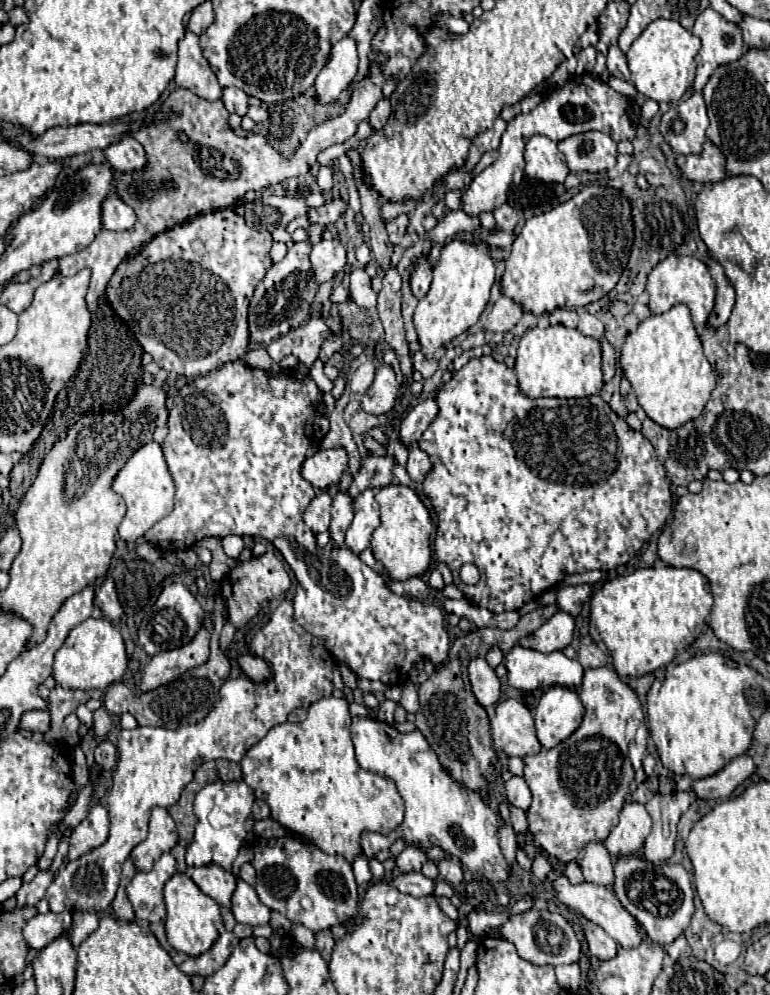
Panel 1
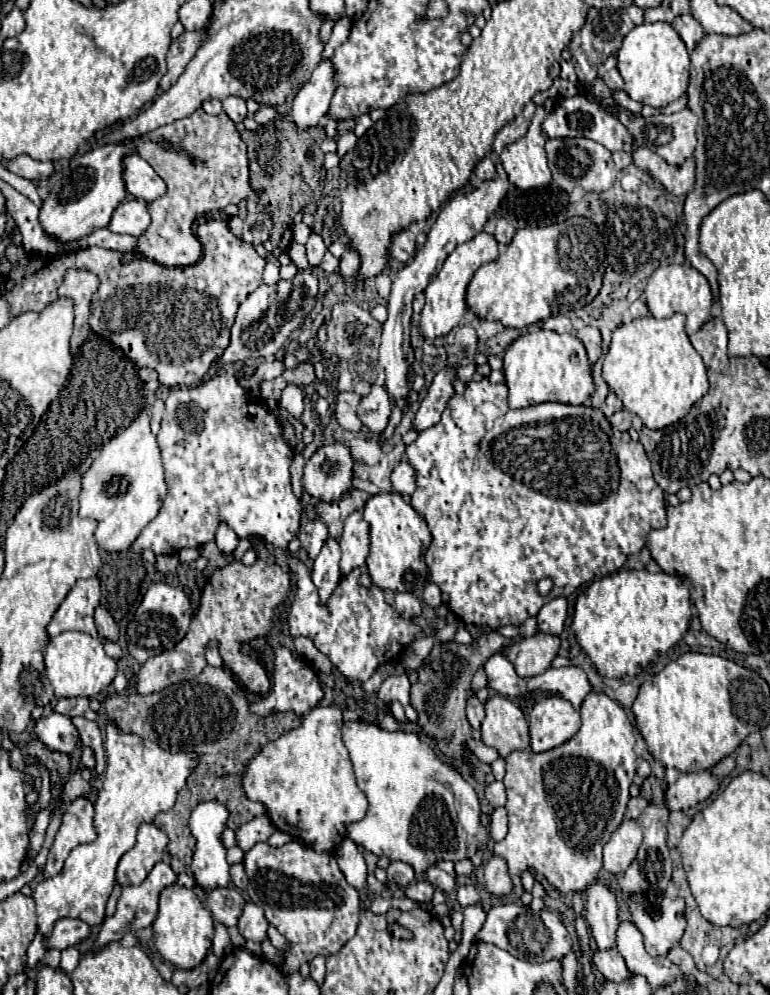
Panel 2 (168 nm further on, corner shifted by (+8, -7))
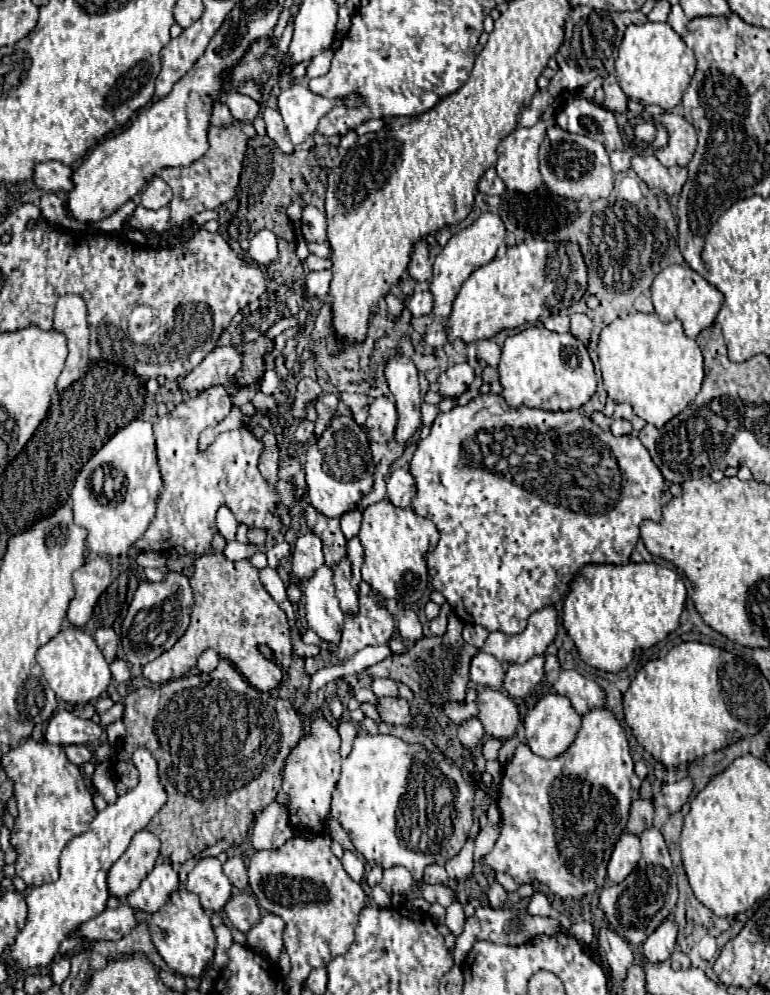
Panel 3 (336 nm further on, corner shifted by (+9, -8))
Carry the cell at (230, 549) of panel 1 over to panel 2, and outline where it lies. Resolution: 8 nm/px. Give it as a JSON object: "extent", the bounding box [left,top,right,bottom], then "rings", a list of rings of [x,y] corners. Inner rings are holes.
{"extent":[215,523,239,553],"rings":[[[219,523],[215,541],[217,541],[219,551],[223,551],[223,553],[231,553],[231,551],[235,551],[235,547],[237,547],[237,543],[239,543],[239,537],[235,535],[235,531],[233,531],[227,523]]]}

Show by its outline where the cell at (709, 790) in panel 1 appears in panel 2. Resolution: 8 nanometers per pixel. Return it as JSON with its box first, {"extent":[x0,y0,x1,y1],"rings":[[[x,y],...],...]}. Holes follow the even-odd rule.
{"extent":[665,771,719,811],"rings":[[[709,771],[683,773],[665,791],[665,803],[669,811],[681,811],[683,807],[695,807],[697,803],[705,801],[717,787],[719,787],[719,781]]]}

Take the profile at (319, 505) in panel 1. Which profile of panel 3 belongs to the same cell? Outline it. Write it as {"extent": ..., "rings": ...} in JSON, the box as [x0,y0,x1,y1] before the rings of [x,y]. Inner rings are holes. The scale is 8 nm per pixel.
{"extent":[292,532,324,578],"rings":[[[308,532],[302,534],[296,540],[296,546],[292,550],[292,570],[298,578],[310,578],[318,566],[322,566],[324,556],[322,556],[322,540]]]}

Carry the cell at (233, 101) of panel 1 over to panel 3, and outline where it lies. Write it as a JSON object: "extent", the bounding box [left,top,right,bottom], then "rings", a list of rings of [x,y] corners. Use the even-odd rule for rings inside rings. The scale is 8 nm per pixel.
{"extent":[224,92,260,122],"rings":[[[238,92],[226,94],[224,104],[230,108],[232,116],[238,122],[252,122],[258,116],[258,110],[260,110],[260,106],[250,96],[244,96],[244,94],[238,94]]]}

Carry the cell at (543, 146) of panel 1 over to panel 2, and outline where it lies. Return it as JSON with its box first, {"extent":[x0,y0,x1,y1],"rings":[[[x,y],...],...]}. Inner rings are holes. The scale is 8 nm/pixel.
{"extent":[499,105,551,189],"rings":[[[539,105],[529,131],[515,143],[505,145],[499,153],[501,165],[507,173],[511,185],[519,189],[535,189],[551,183],[551,171],[547,167],[545,155],[545,137],[541,125],[545,121],[545,109]]]}

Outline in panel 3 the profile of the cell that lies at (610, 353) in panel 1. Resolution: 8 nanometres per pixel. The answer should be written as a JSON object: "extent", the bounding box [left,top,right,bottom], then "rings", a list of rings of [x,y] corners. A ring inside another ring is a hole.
{"extent":[570,314,594,346],"rings":[[[572,314],[572,330],[570,330],[570,332],[572,332],[580,342],[584,342],[586,346],[588,346],[588,342],[590,342],[592,328],[594,328],[594,324],[592,324],[592,320],[590,320],[588,316],[584,316],[584,314]]]}

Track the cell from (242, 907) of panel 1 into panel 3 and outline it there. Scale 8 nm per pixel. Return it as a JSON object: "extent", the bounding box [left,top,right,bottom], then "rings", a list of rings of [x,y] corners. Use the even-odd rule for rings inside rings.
{"extent":[246,912,284,962],"rings":[[[264,912],[258,920],[256,926],[252,926],[248,932],[246,932],[246,940],[248,940],[248,946],[262,954],[264,958],[276,962],[284,944],[282,944],[282,918],[278,918],[276,914],[270,914],[270,912]]]}

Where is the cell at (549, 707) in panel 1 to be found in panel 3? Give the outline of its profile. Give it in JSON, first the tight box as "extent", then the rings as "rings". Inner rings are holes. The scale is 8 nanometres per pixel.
{"extent":[524,694,580,758],"rings":[[[548,694],[540,698],[536,706],[526,714],[524,726],[526,726],[526,740],[532,752],[540,758],[556,758],[570,746],[570,742],[574,742],[576,732],[580,730],[580,716],[576,714],[576,710],[572,708],[566,696]]]}

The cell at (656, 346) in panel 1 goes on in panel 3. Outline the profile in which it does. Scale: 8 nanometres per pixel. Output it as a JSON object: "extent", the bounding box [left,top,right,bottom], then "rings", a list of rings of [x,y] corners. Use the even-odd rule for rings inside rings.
{"extent":[598,312,704,428],"rings":[[[634,312],[634,314],[628,314],[626,318],[616,318],[600,334],[598,356],[600,356],[602,380],[604,380],[608,398],[612,398],[614,402],[630,404],[634,408],[636,416],[640,416],[648,424],[654,424],[656,428],[662,428],[668,420],[678,416],[700,392],[700,386],[704,380],[702,352],[700,352],[696,340],[692,340],[684,334],[680,320],[662,322],[656,314]]]}

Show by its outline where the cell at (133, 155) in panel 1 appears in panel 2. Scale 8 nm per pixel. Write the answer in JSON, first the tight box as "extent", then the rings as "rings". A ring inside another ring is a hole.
{"extent":[123,153,167,203],"rings":[[[137,153],[129,155],[125,159],[125,173],[123,173],[127,191],[135,197],[135,199],[143,199],[147,203],[159,199],[165,195],[167,187],[165,181],[153,171],[153,167],[141,159]]]}

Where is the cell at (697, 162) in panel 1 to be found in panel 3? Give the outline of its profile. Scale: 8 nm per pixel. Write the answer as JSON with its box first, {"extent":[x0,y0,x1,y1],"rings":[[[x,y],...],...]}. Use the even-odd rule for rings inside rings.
{"extent":[632,154,688,194],"rings":[[[638,154],[632,158],[632,168],[648,184],[648,188],[654,186],[666,194],[680,194],[686,178],[688,178],[686,168],[678,166],[676,170],[670,170],[670,168],[662,166],[656,156],[640,156]]]}

